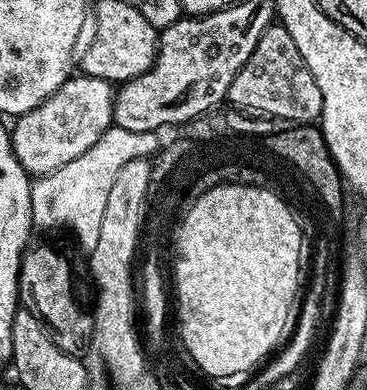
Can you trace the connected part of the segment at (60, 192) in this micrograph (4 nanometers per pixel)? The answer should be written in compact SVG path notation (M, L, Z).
M112 124L95 146L83 155L78 155L71 163L59 170L36 176L31 182L31 224L39 229L72 229L79 245L84 251L97 246L104 218L105 203L112 190L118 171L134 157L150 158L159 152L161 141L155 133L125 131L121 126Z

